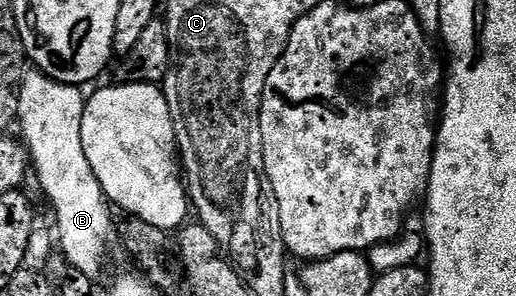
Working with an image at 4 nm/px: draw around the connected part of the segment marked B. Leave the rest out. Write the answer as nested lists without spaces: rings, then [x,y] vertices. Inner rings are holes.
[[[26,72],[19,88],[19,114],[17,125],[22,126],[21,141],[24,143],[32,163],[33,173],[38,173],[38,182],[50,200],[54,209],[54,218],[58,221],[56,242],[67,257],[73,269],[84,272],[84,276],[97,279],[102,265],[106,262],[106,249],[116,238],[116,226],[110,222],[111,203],[102,190],[100,180],[96,180],[96,172],[92,172],[92,164],[88,164],[88,156],[84,156],[84,140],[80,136],[80,128],[86,111],[86,98],[77,86],[69,86],[57,82],[41,72]]]

